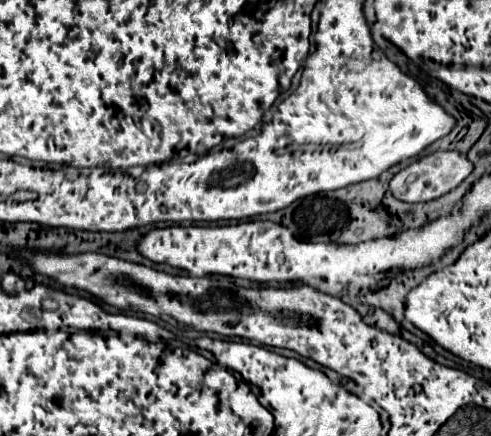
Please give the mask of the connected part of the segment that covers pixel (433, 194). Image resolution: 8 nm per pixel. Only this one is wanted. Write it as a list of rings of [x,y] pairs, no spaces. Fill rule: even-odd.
[[[435,152],[429,156],[419,158],[417,162],[409,164],[397,176],[391,178],[389,190],[401,202],[427,202],[443,196],[445,192],[457,188],[469,174],[473,172],[473,164],[467,160],[465,154],[459,152]]]

